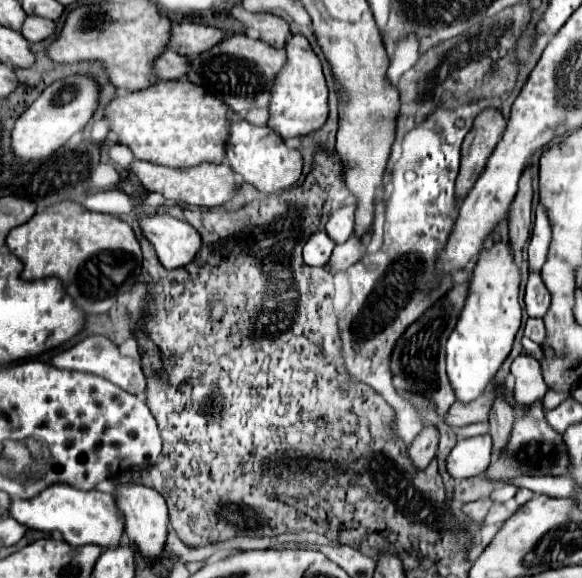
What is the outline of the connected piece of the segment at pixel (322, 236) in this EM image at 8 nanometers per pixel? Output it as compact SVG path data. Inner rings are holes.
M326 232L312 234L304 244L304 262L308 266L324 266L326 260L330 260L334 250L334 242L326 236Z

